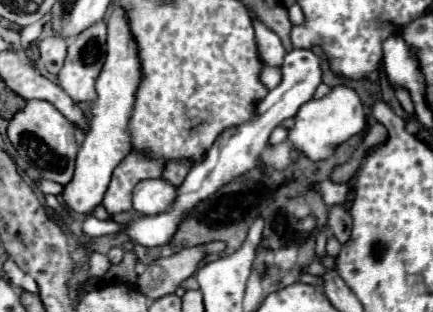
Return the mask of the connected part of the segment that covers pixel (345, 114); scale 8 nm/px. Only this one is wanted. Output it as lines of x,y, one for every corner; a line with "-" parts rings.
339,84
331,88
331,92
325,98
307,102
299,108
299,112
295,114
295,126
289,130
289,142
299,152
305,152
305,156
317,162
329,158
337,144
349,140
353,134
359,134
363,128
365,128
365,112
361,98
351,86

